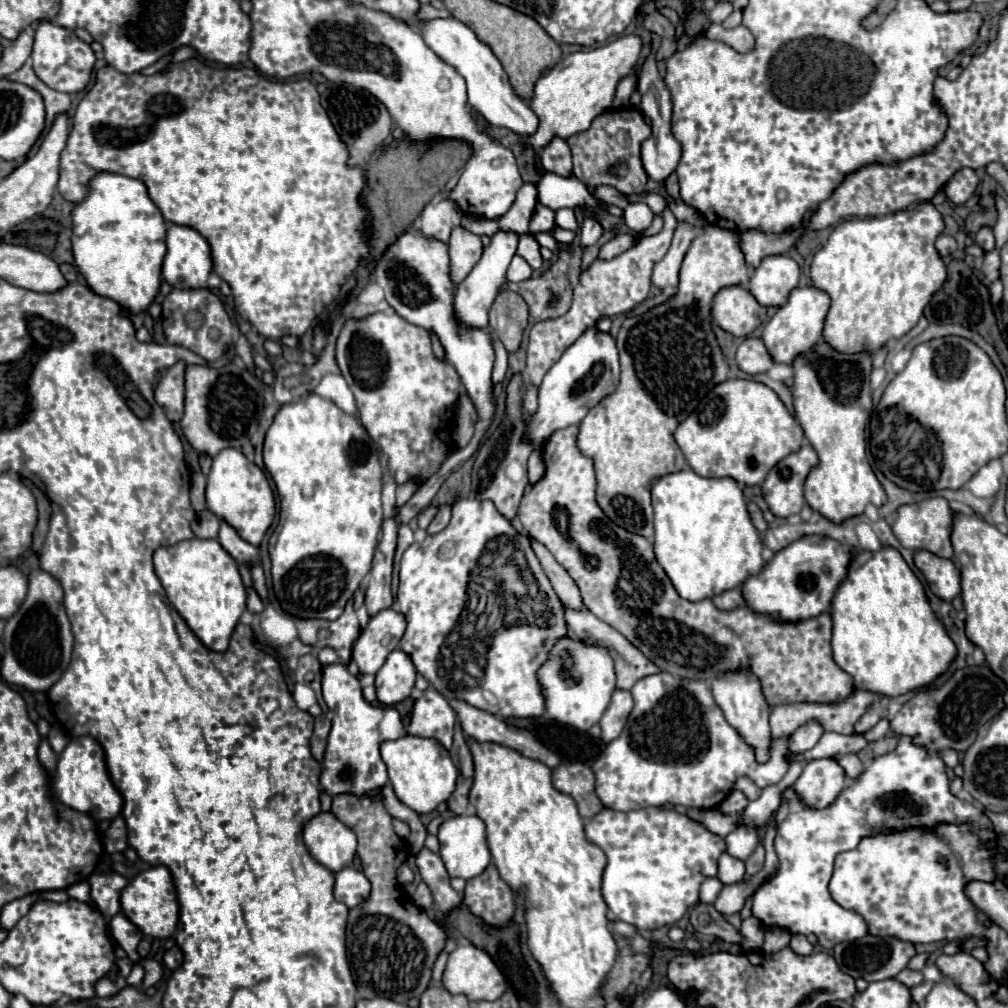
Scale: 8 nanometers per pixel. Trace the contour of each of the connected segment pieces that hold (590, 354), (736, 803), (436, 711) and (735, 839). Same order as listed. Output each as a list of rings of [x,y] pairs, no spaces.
[[[589,328],[575,344],[571,344],[557,364],[545,374],[539,386],[539,406],[533,416],[527,418],[525,424],[525,440],[535,446],[535,450],[543,450],[545,442],[553,436],[553,432],[567,428],[571,424],[579,424],[587,410],[597,406],[607,394],[615,390],[619,382],[619,354],[615,340],[609,334],[601,334],[595,328]]]
[[[731,790],[729,796],[721,802],[719,810],[725,812],[725,814],[739,814],[739,812],[747,806],[747,802],[749,802],[749,800],[745,798],[743,792],[739,792],[739,790]]]
[[[429,688],[423,692],[421,698],[415,700],[409,734],[419,738],[433,738],[449,750],[453,744],[455,720],[457,716],[449,706],[447,698],[443,698],[437,690]]]
[[[739,826],[735,828],[727,838],[727,852],[739,860],[747,860],[751,856],[751,852],[755,850],[755,846],[759,844],[759,836],[757,836],[757,828],[749,828],[749,826]]]

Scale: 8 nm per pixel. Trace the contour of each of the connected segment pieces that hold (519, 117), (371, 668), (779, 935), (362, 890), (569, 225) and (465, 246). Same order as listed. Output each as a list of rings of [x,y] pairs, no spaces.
[[[433,18],[433,20],[421,20],[419,32],[425,40],[425,44],[449,66],[453,66],[467,82],[467,102],[471,108],[481,114],[489,124],[493,126],[505,126],[519,136],[533,134],[537,130],[537,116],[533,110],[513,92],[505,70],[501,68],[501,62],[493,56],[491,48],[487,44],[481,44],[475,36],[475,32],[461,24],[457,18]]]
[[[387,608],[375,614],[367,628],[361,630],[359,638],[353,644],[353,658],[361,674],[377,674],[377,670],[387,660],[389,652],[399,646],[399,640],[405,632],[405,616],[401,612]]]
[[[767,928],[765,930],[765,944],[763,944],[763,952],[773,954],[781,948],[785,948],[791,940],[791,932],[785,928]]]
[[[345,868],[335,874],[335,898],[349,908],[359,906],[371,894],[371,882],[363,872],[355,868]]]
[[[561,208],[555,212],[555,222],[561,228],[567,230],[577,230],[577,218],[575,218],[575,210],[573,208]]]
[[[457,228],[451,232],[451,240],[449,240],[449,268],[451,268],[451,276],[453,276],[453,284],[461,284],[465,280],[465,276],[473,270],[473,266],[479,262],[483,254],[483,244],[481,238],[465,228]]]

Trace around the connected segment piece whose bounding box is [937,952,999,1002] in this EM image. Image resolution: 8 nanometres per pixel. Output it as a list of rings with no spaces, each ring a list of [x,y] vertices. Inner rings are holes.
[[[959,952],[955,956],[943,954],[937,958],[937,966],[947,978],[957,982],[961,990],[977,1002],[991,998],[999,988],[989,972],[985,972],[985,966],[967,952]]]

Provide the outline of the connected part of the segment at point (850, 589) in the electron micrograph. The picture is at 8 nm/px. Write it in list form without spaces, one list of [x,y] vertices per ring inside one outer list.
[[[881,548],[877,552],[853,550],[851,564],[845,578],[831,600],[831,620],[833,638],[831,648],[835,662],[841,670],[853,676],[857,690],[871,690],[881,696],[899,696],[913,688],[933,682],[939,674],[947,670],[957,650],[943,624],[933,614],[921,580],[907,566],[903,556],[895,548]]]

